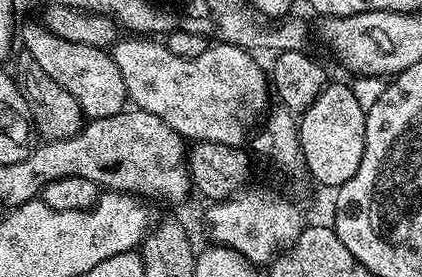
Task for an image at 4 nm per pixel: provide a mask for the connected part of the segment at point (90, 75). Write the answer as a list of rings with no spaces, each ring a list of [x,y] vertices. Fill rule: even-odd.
[[[39,22],[27,24],[24,28],[22,25],[21,40],[22,36],[23,44],[27,47],[24,48],[26,55],[31,56],[33,62],[37,62],[37,66],[41,66],[41,70],[45,70],[45,74],[49,74],[49,78],[53,78],[53,82],[57,82],[57,86],[65,86],[65,90],[69,90],[69,94],[73,94],[73,98],[77,98],[77,106],[81,106],[87,120],[109,118],[128,107],[125,78],[121,78],[121,70],[117,70],[117,62],[113,62],[110,51],[85,46],[81,42],[65,42],[65,38],[57,38],[57,34],[53,34]]]

